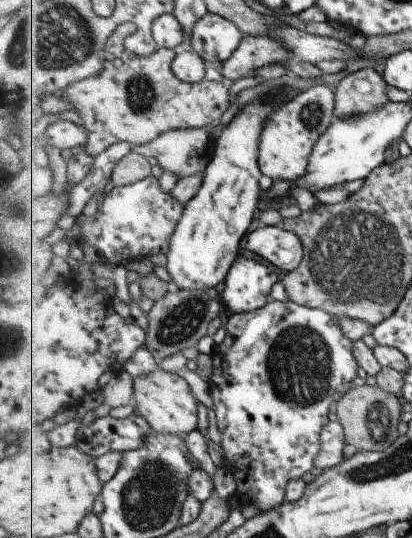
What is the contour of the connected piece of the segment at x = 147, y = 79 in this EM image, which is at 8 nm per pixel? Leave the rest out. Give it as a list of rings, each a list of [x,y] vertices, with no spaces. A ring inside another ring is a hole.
[[[119,32],[113,36],[113,42],[109,42],[103,55],[104,68],[101,73],[77,81],[67,88],[68,106],[76,109],[89,132],[95,132],[95,128],[101,127],[101,136],[89,136],[87,150],[93,156],[105,152],[118,142],[129,141],[133,145],[140,145],[155,141],[160,134],[172,130],[211,127],[221,120],[221,116],[231,106],[231,94],[226,80],[216,82],[205,79],[193,84],[177,78],[172,69],[172,62],[176,57],[175,50],[161,48],[150,57],[138,57],[126,48],[123,34]]]

